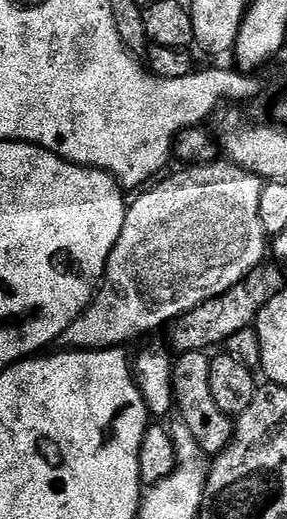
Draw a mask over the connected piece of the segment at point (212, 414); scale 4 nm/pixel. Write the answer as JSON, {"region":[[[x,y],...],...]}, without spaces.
{"region":[[[185,352],[178,357],[173,368],[174,407],[179,408],[182,423],[191,431],[191,437],[199,443],[199,449],[214,458],[231,445],[235,437],[236,421],[220,410],[213,398],[211,385],[212,357],[207,352]]]}

